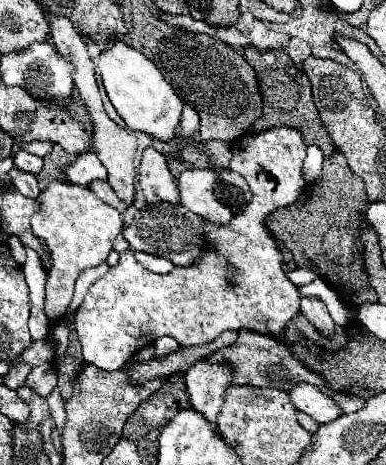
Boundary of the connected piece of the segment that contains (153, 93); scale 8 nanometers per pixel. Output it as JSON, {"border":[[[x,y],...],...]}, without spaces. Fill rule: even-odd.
{"border":[[[115,41],[109,49],[99,55],[99,73],[105,79],[105,91],[115,111],[127,123],[131,131],[143,131],[159,141],[171,141],[175,127],[181,119],[183,101],[163,79],[161,71],[151,59],[141,55],[137,49],[131,49],[123,41]]]}

